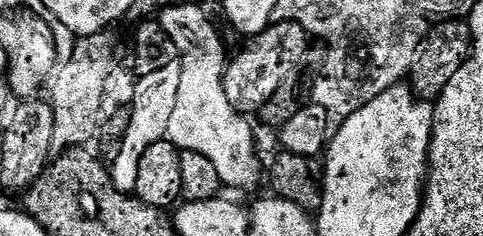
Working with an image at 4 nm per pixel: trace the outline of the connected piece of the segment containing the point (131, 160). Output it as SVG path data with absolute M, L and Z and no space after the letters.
M173 61L168 63L168 67L141 78L137 82L139 85L134 89L134 102L132 102L132 123L128 127L128 135L124 135L120 155L112 162L114 186L121 193L134 193L136 174L140 172L140 159L144 159L144 151L148 151L152 143L166 137L168 123L172 119L172 111L176 111L176 95L180 95L181 74L181 64Z

